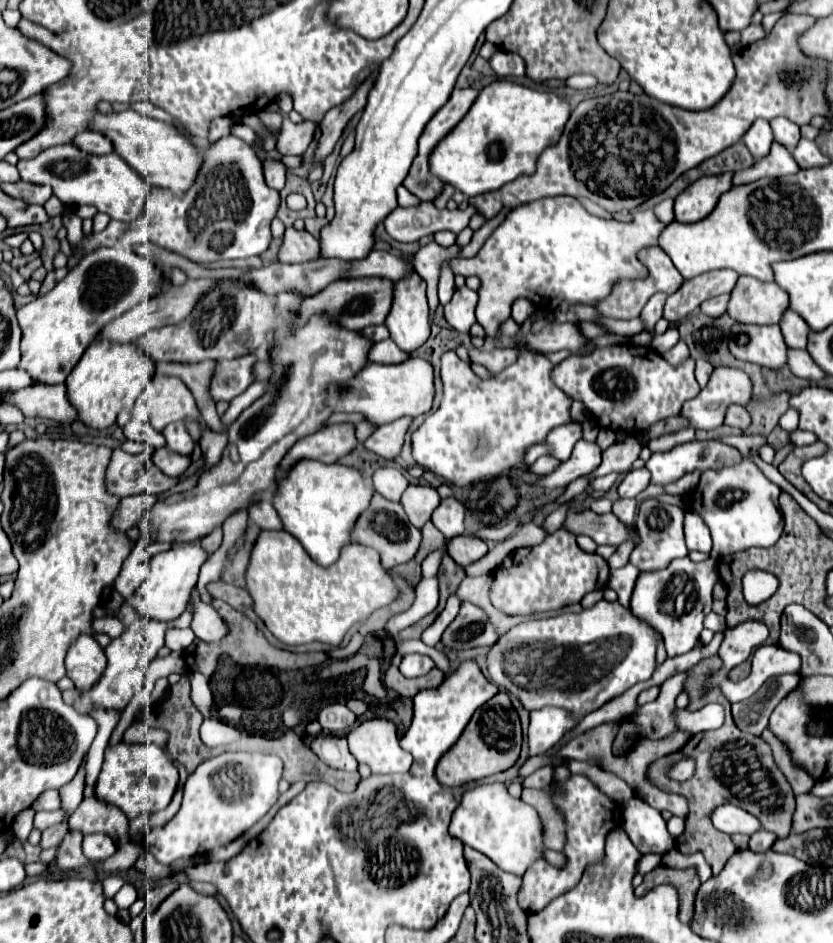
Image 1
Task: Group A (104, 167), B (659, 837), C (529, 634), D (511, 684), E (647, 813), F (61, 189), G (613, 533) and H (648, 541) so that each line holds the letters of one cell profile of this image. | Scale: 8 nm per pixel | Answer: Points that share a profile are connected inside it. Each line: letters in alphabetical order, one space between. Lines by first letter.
A F
B E
C D
G
H

